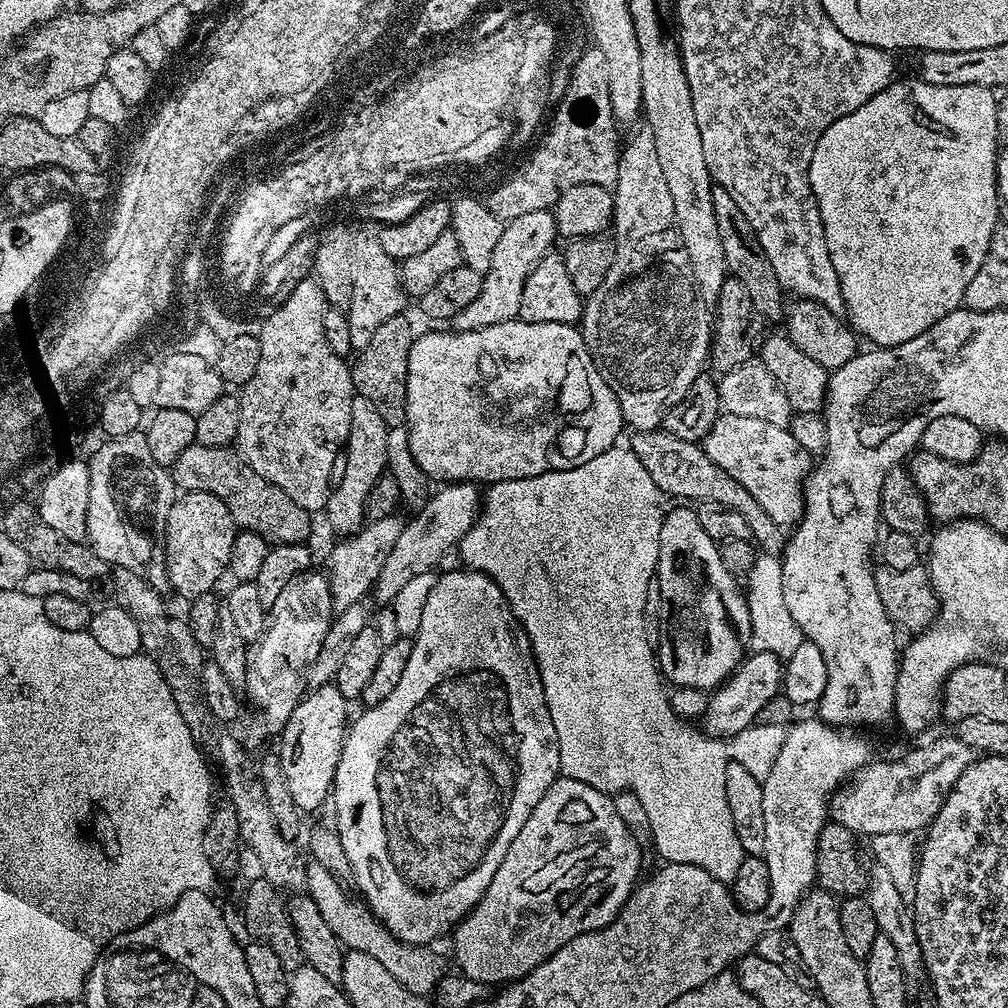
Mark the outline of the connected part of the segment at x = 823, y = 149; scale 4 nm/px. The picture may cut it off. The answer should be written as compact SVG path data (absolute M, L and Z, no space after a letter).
M919 78L899 80L897 79L895 82L889 84L886 90L874 94L874 98L870 98L870 102L862 102L862 106L858 106L858 110L854 110L834 122L830 122L830 126L826 126L826 130L822 130L822 138L818 138L818 146L814 146L814 158L810 158L810 174L808 175L812 193L818 202L818 210L822 218L824 237L826 238L826 250L834 262L834 274L838 274L838 278L840 279L840 293L844 299L844 312L846 313L847 323L863 339L865 336L866 339L873 340L871 342L873 345L882 348L893 348L896 344L910 342L910 338L918 338L918 334L922 334L927 328L934 326L934 322L946 318L946 314L950 314L954 309L963 305L966 286L970 286L970 278L974 278L974 274L978 274L978 266L982 266L982 262L989 257L988 247L990 246L990 234L994 226L1001 219L1000 207L1002 207L1002 201L998 195L996 186L996 158L998 155L998 141L996 138L997 93L991 88L983 88L982 86L930 86L925 80Z

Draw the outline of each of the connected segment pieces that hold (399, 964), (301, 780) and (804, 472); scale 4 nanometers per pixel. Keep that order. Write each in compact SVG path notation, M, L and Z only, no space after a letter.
M312 862L307 865L307 870L307 895L314 900L319 913L322 914L323 921L330 926L343 947L370 954L370 958L379 962L397 982L402 982L402 986L406 990L410 990L415 996L427 997L430 992L430 982L435 982L445 975L446 968L444 968L443 958L438 953L431 952L433 950L431 947L404 944L392 936L384 929L383 924L373 916L367 905L359 902L351 891L348 893L340 885L343 883L338 877L330 874L330 870L326 870L326 866Z
M335 683L312 688L304 699L294 706L294 714L286 722L278 737L278 755L282 762L282 774L286 774L286 786L290 786L290 798L308 814L315 808L329 803L332 783L338 770L338 758L342 758L342 746L350 727L348 716L350 701L336 689Z
M724 412L705 434L702 447L726 474L735 478L752 495L754 502L781 526L792 526L804 515L804 485L814 467L814 456L798 444L788 428L762 422L762 418L742 418Z

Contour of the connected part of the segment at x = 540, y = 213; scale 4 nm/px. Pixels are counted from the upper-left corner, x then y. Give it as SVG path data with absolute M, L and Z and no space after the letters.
M549 209L530 210L530 214L518 214L518 218L507 221L494 248L489 270L483 273L482 291L474 302L470 302L470 306L466 306L466 310L452 317L451 327L455 331L465 332L517 319L526 278L534 271L537 262L553 251L555 240L558 240L556 217Z

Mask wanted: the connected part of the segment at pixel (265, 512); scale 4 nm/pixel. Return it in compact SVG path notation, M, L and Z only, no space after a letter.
M192 444L170 465L172 481L177 489L194 492L209 492L222 502L226 502L226 510L230 510L230 518L234 518L237 529L246 532L257 532L269 545L302 544L312 532L313 517L286 490L278 490L274 482L266 482L262 474L255 472L244 461L239 451L231 447L202 446Z

